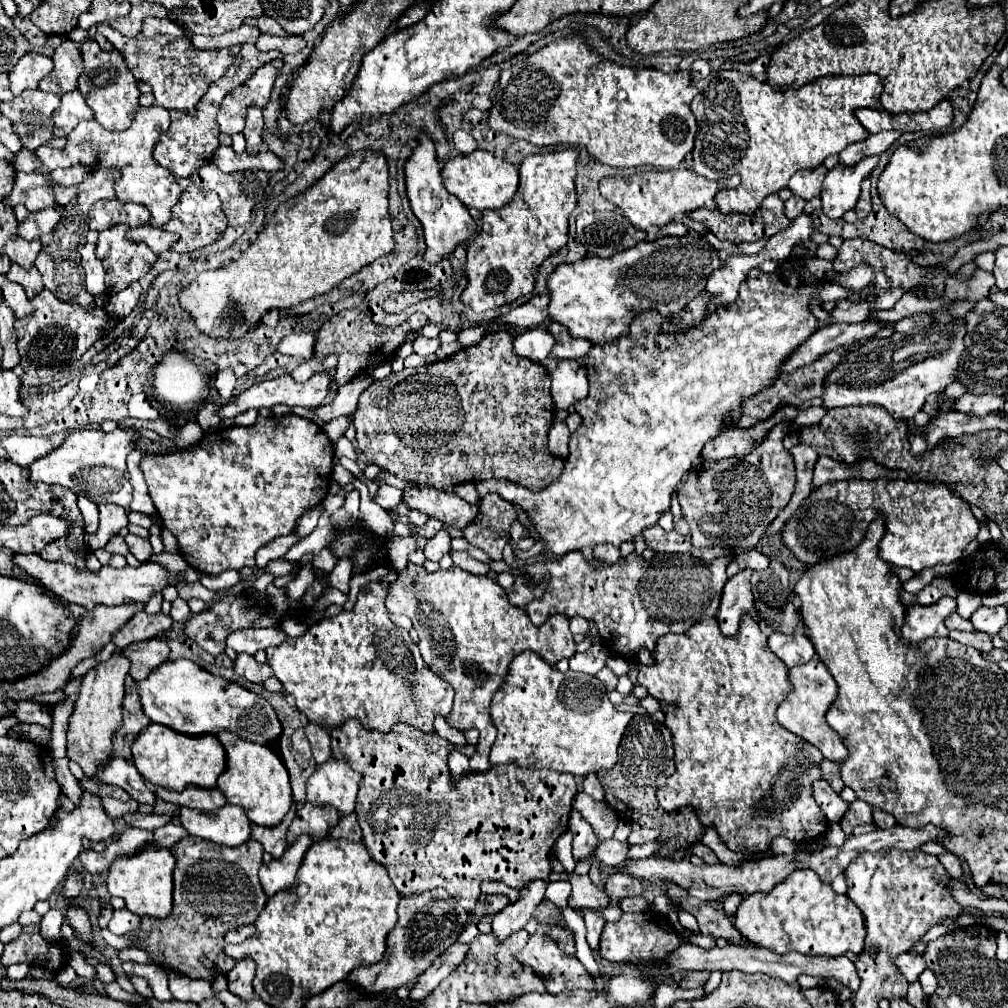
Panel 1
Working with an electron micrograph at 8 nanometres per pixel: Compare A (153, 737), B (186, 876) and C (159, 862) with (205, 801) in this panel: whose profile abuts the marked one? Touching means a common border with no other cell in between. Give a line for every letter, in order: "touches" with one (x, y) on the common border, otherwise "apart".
A: touches (184, 789)
B: apart
C: apart

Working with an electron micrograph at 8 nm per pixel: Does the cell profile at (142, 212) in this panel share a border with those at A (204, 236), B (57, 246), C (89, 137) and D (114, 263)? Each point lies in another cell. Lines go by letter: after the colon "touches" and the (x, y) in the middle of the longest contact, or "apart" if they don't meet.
A: apart
B: touches (91, 207)
C: touches (136, 203)
D: touches (115, 225)

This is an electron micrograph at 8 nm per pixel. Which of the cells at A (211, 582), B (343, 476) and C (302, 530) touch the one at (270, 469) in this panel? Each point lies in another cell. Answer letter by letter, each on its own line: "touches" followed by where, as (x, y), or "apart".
A: touches (221, 572)
B: touches (331, 469)
C: touches (302, 514)

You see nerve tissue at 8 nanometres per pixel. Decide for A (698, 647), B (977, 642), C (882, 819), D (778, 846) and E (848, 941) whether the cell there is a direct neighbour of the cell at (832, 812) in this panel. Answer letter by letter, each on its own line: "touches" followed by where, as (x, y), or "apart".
A: touches (816, 801)
B: apart
C: apart
D: apart
E: apart

